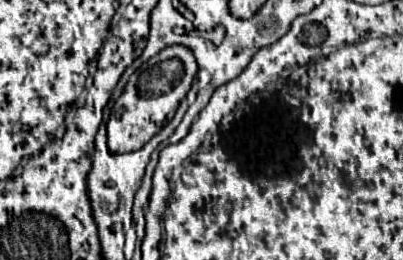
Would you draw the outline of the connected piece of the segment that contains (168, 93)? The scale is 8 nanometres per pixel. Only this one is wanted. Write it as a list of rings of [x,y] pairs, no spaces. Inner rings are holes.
[[[171,45],[169,49],[163,49],[161,53],[157,53],[157,57],[151,57],[147,63],[145,63],[145,67],[141,67],[139,69],[139,75],[137,75],[137,71],[135,71],[135,75],[129,79],[129,83],[127,83],[127,87],[125,87],[125,91],[123,91],[123,95],[115,101],[115,105],[113,105],[113,111],[111,111],[111,117],[109,117],[109,121],[107,121],[107,147],[109,147],[109,151],[111,153],[131,153],[131,151],[137,151],[137,149],[141,149],[167,121],[171,121],[173,119],[173,115],[175,115],[175,111],[177,111],[177,107],[179,107],[179,101],[187,95],[187,91],[189,91],[189,87],[191,87],[191,83],[193,83],[193,79],[195,79],[195,75],[197,75],[197,63],[195,63],[195,57],[193,57],[193,53],[189,53],[189,49],[185,49],[183,45]],[[141,71],[143,71],[143,75],[145,75],[145,89],[137,89],[137,79],[139,79],[139,75],[141,75]]]

